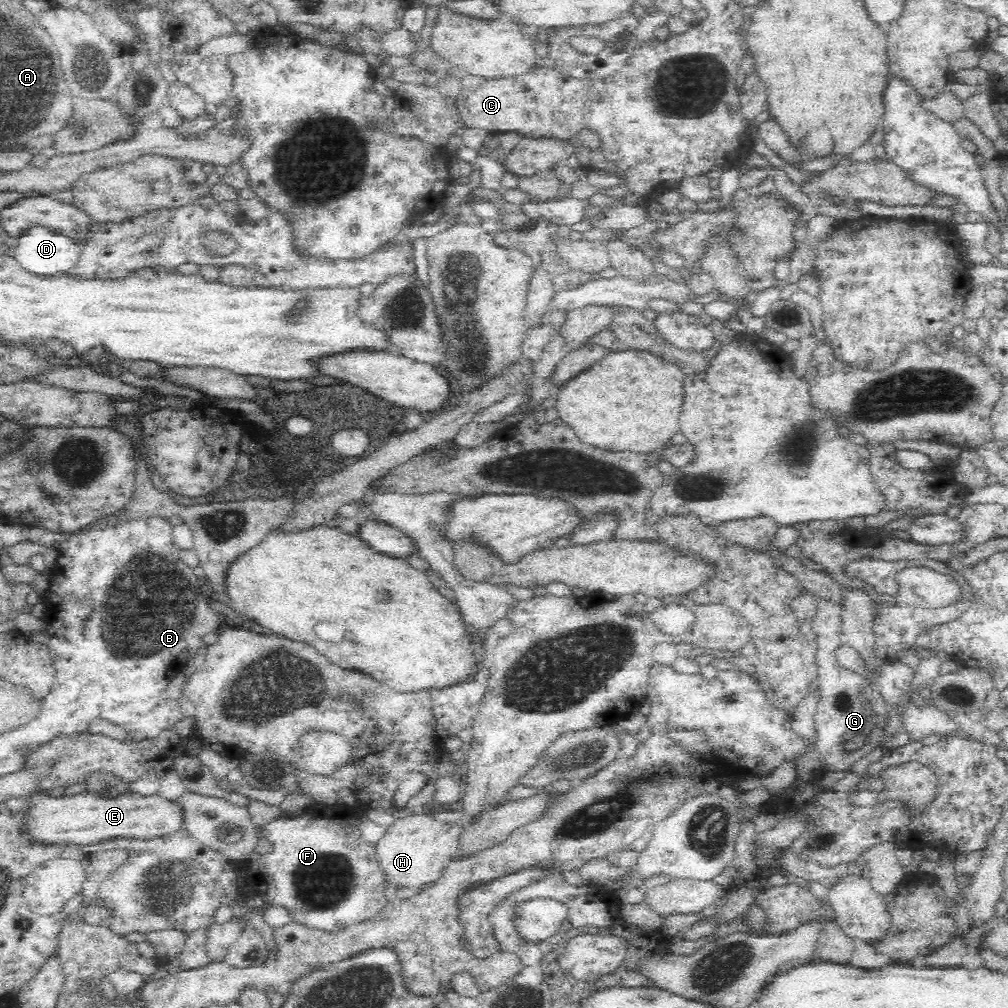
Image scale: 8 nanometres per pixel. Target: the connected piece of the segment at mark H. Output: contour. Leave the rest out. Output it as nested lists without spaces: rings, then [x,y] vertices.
[[[451,810],[395,819],[384,836],[374,844],[374,856],[384,882],[392,882],[400,888],[422,890],[439,880],[445,867],[454,860],[458,836],[466,821],[463,812]]]

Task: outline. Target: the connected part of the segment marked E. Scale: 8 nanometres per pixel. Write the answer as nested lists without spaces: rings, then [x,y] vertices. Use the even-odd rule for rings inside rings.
[[[38,790],[25,798],[22,809],[17,814],[17,823],[22,822],[20,832],[32,844],[44,846],[78,844],[92,845],[103,840],[118,837],[153,839],[154,836],[169,835],[182,825],[180,809],[171,801],[164,800],[159,795],[142,796],[130,791],[118,796],[102,796],[97,792],[86,790],[71,796],[50,796],[49,790]]]

